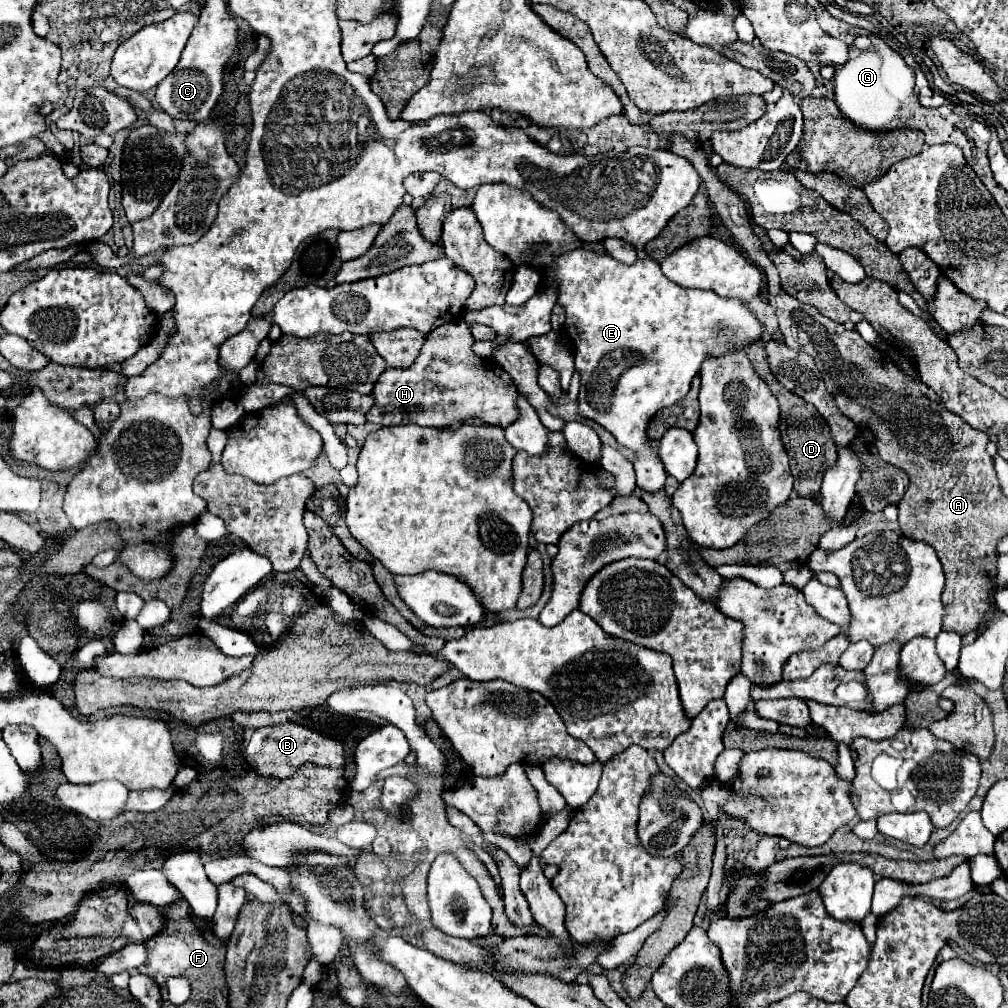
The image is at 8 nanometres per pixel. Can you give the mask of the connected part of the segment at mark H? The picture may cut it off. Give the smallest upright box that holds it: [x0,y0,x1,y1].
[368,319,520,429]

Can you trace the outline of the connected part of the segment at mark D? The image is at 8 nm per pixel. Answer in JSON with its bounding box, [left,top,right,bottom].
[744,339,838,497]

